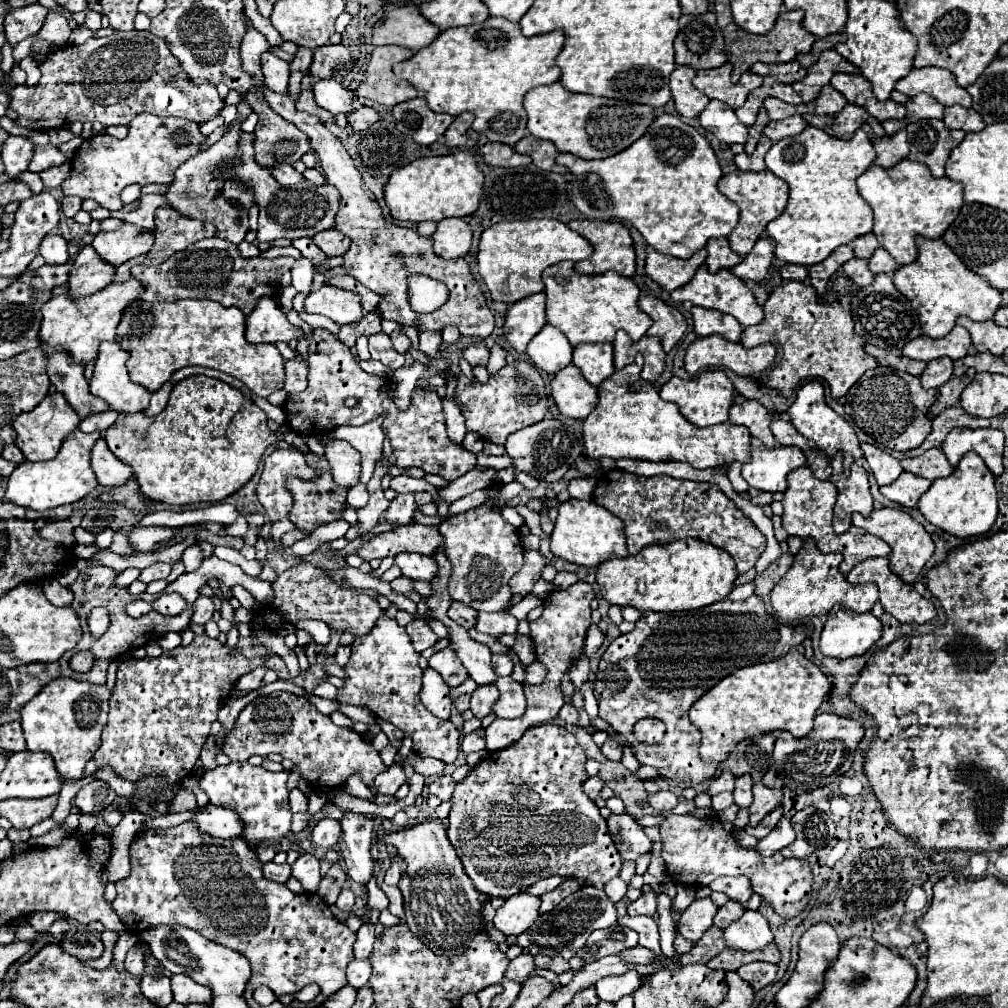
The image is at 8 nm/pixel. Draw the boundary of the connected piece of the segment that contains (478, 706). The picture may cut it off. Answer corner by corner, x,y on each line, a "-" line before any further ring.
482,686
478,688
476,692
472,692
472,698
470,698
470,710
474,712
476,718
484,718
492,712
492,706
498,698
498,688
496,686

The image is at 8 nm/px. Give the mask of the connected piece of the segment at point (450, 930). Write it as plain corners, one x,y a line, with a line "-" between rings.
434,818
392,834
377,835
378,842
383,843
383,838
386,843
396,846
406,862
406,876
400,878
398,888
404,896
404,920
412,934
436,954
462,954
472,942
472,936
482,928
482,906
486,898
474,888
464,872
464,866
446,836
446,826

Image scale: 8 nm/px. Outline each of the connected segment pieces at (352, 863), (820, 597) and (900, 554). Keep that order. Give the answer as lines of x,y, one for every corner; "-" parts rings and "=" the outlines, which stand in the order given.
344,812
342,836
340,836
340,856
344,858
348,876
358,884
368,884
374,876
374,860
370,856
370,846
374,840
374,822
366,820
362,814
=
804,540
804,554
796,556
792,568
784,574
784,578
774,586
770,600
772,608
780,616
782,622
792,622
806,616
826,616
834,604
842,604
854,612
868,612
878,600
878,586
868,584
850,584
844,574
840,574
838,566
842,562
842,554
822,554
818,556
818,548
814,540
=
878,508
878,510
872,510
872,514
868,518
864,518
860,514
854,514
852,524
868,530
870,534
874,534
874,536
878,536
878,538
882,538
884,542
890,544
890,548
892,548
890,570
906,584
916,582
916,578
922,572
924,564
934,554
934,542
932,542
930,534
924,530
924,526
918,524
910,514
906,514
898,508

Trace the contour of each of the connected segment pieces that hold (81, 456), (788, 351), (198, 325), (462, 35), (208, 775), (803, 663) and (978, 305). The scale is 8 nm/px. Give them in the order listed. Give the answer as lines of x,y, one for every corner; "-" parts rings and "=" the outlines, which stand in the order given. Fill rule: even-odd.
78,428
62,442
62,448
56,458
46,462
22,462
14,474
8,478
6,486
6,500
32,508
32,510
50,510
64,504
74,504
86,498
90,492
96,490
98,480
90,466
90,452
96,440
100,438
100,432
84,434
=
834,274
828,282
828,288
838,294
838,300
832,304
818,304
818,298
812,288
806,288
802,282
786,282
776,288
764,304
764,320
756,326
750,326
742,334
742,346
754,348
760,344
774,344
778,354
774,364
762,374
766,386
776,388
782,396
790,398
796,386
808,378
822,378
830,384
832,398
842,398
860,376
876,368
876,358
864,352
864,340
854,332
854,322
850,314
850,300
860,290
846,274
=
180,300
180,302
144,302
128,306
124,312
124,318
118,326
118,342
126,346
130,352
128,358
128,372
132,382
142,384
150,392
156,392
162,388
164,382
170,380
172,372
184,368
184,366
206,366
220,372
226,372
238,380
242,380
256,396
268,398
274,390
280,390
284,386
284,362
274,344
248,344
244,338
246,332
246,316
230,306
222,306
214,300
=
488,18
482,24
450,28
442,32
432,44
414,54
412,60
400,62
394,66
394,74
406,82
410,82
422,98
428,100
428,106
434,112
446,112
450,116
458,116
462,112
472,112
476,116
474,130
486,134
492,142
502,142
514,146
520,138
526,136
526,110
522,106
524,94
534,86
554,84
560,80
562,70
556,66
556,56
564,46
564,32
548,32
538,36
524,36
518,22
510,22
506,18
=
232,762
228,766
218,766
216,770
204,772
200,778
200,788
208,794
210,802
222,808
236,810
246,824
244,840
250,842
274,842
282,840
290,832
292,812
288,808
286,772
268,772
262,766
252,766
248,762
=
802,646
792,648
776,662
736,670
736,674
730,674
724,682
718,682
716,688
708,690
690,710
690,722
702,734
700,758
720,764
742,740
752,740
774,730
788,730
794,738
808,736
816,710
826,694
830,694
830,682
822,670
804,656
=
920,238
918,260
896,270
894,286
910,300
912,308
918,312
924,334
928,334
930,338
946,336
954,328
958,316
968,316
974,322
992,320
1002,304
1000,292
992,288
988,280
968,270
964,262
942,240

